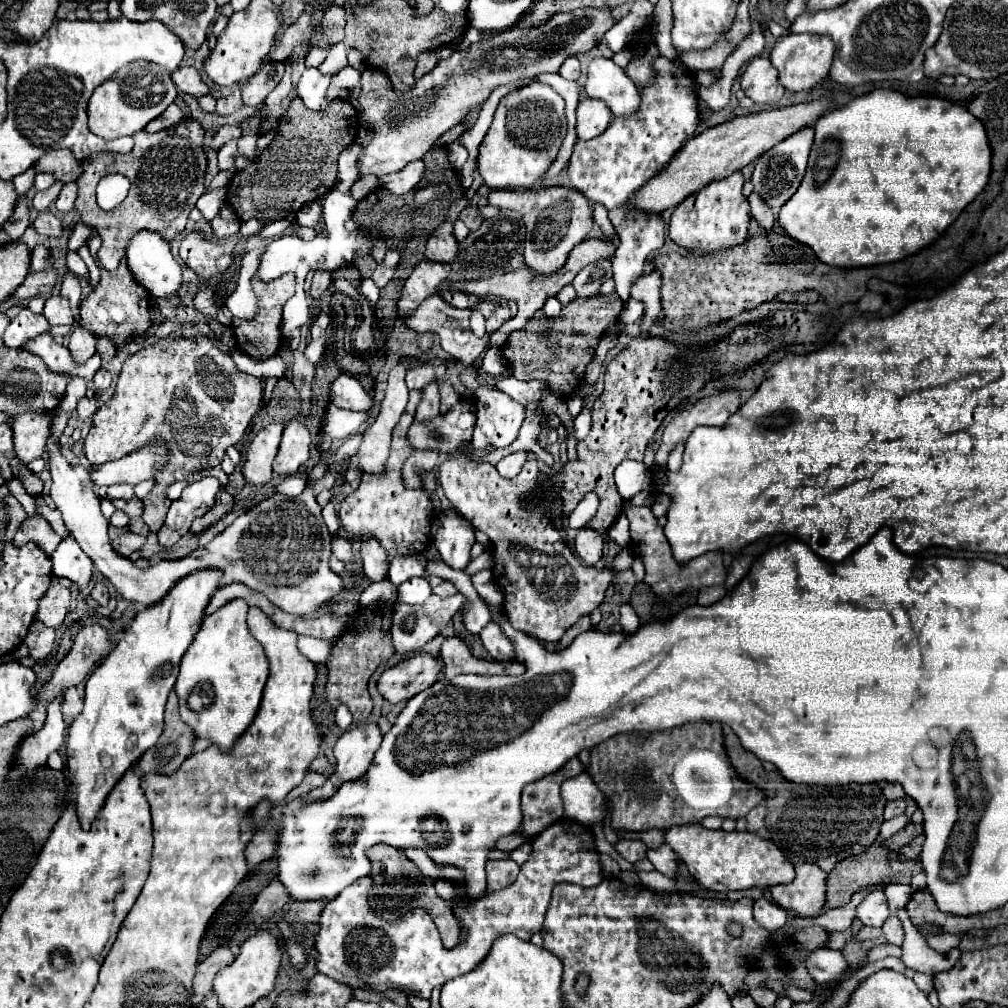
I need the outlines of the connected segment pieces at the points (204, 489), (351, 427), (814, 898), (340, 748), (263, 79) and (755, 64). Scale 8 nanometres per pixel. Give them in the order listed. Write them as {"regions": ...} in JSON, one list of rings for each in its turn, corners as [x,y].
{"regions":[[[[204,477],[200,481],[190,483],[180,499],[172,501],[166,521],[158,531],[158,541],[162,547],[172,547],[192,525],[194,517],[204,515],[212,505],[220,483],[214,477]]],[[[330,403],[330,405],[326,407],[326,413],[324,413],[324,431],[326,431],[332,439],[344,439],[344,437],[356,433],[358,427],[360,427],[364,421],[366,421],[366,413],[342,409],[342,407]]],[[[800,863],[796,865],[794,881],[772,885],[770,893],[780,907],[792,909],[792,913],[800,917],[816,917],[824,905],[826,877],[828,875],[818,865]]],[[[374,721],[358,725],[354,729],[348,729],[338,739],[338,743],[334,747],[334,757],[338,761],[336,773],[332,773],[322,787],[310,791],[306,795],[306,799],[308,801],[326,799],[344,781],[352,781],[352,779],[362,777],[370,767],[370,763],[374,759],[374,753],[378,751],[378,745],[382,743],[382,737],[384,735],[382,735],[378,723],[374,723]]],[[[264,63],[262,69],[242,85],[242,103],[244,105],[260,105],[268,97],[268,93],[278,85],[278,75],[272,75],[272,63]]],[[[754,57],[742,73],[742,89],[758,105],[776,105],[784,87],[778,83],[778,71],[766,57]]]]}

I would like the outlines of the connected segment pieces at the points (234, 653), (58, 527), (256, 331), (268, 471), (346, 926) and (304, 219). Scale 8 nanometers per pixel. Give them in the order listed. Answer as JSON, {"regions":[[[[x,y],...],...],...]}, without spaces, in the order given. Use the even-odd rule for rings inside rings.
{"regions":[[[[242,599],[228,601],[218,611],[208,615],[198,631],[198,637],[194,637],[194,643],[186,651],[180,663],[180,675],[176,679],[176,695],[178,695],[178,709],[182,721],[194,729],[194,735],[200,739],[208,739],[212,745],[216,745],[220,751],[230,751],[238,737],[250,727],[258,705],[260,695],[268,679],[268,659],[264,655],[262,645],[250,635],[246,627],[246,611],[248,605]]],[[[34,497],[36,499],[36,507],[38,507],[38,511],[42,513],[42,517],[44,517],[48,523],[50,523],[51,527],[60,535],[60,537],[66,537],[68,533],[66,533],[66,527],[64,527],[64,522],[62,520],[61,512],[58,509],[52,510],[48,505],[46,505],[46,501],[44,501],[44,497]]],[[[292,272],[268,281],[268,283],[254,283],[254,291],[258,297],[258,315],[254,321],[246,323],[246,325],[236,325],[234,321],[234,335],[236,335],[236,343],[240,347],[240,351],[248,353],[250,357],[256,359],[268,359],[276,353],[278,345],[280,345],[280,321],[282,321],[282,305],[292,297],[295,293],[296,279]]],[[[272,423],[250,443],[246,461],[242,465],[242,475],[250,485],[266,485],[272,479],[272,461],[278,453],[282,429],[282,423]]],[[[568,819],[556,821],[532,839],[532,849],[534,851],[520,867],[516,881],[498,893],[488,891],[478,899],[468,899],[458,895],[460,887],[456,883],[448,879],[435,880],[437,894],[450,903],[456,919],[464,927],[464,941],[452,949],[442,945],[434,921],[422,907],[414,907],[402,917],[386,921],[370,907],[370,891],[374,889],[372,877],[354,881],[334,901],[328,901],[320,913],[314,945],[318,953],[316,969],[350,989],[368,987],[376,993],[402,989],[404,993],[428,999],[434,987],[442,987],[446,981],[474,969],[490,951],[492,941],[502,933],[514,933],[526,941],[538,933],[556,883],[566,881],[594,887],[602,881],[602,867],[598,863],[590,827],[582,827],[576,821],[570,823]]],[[[306,203],[302,205],[302,209],[296,213],[296,219],[300,225],[306,225],[306,227],[318,227],[320,221],[322,221],[322,207],[320,203]]]]}

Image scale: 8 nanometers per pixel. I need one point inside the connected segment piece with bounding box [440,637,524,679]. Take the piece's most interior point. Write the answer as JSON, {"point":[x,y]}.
{"point":[457,658]}

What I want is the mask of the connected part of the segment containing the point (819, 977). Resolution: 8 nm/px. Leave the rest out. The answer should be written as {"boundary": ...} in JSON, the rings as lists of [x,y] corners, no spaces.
{"boundary":[[[820,947],[820,949],[806,953],[806,969],[818,985],[830,985],[838,981],[838,977],[844,973],[846,967],[848,963],[844,961],[840,951]]]}

